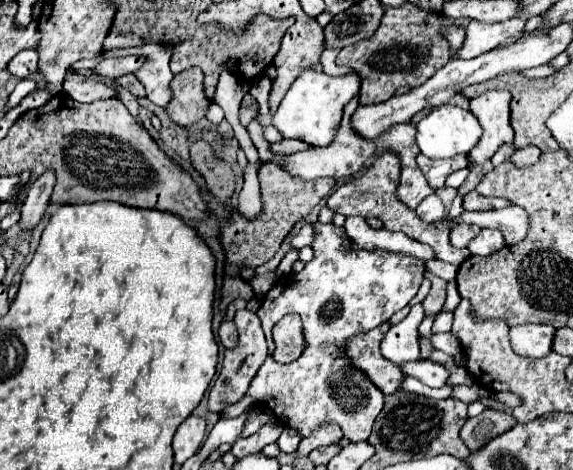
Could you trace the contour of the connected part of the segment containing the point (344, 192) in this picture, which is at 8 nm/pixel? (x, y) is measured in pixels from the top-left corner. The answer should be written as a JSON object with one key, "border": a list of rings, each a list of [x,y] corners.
{"border":[[[381,154],[379,158],[373,160],[373,164],[367,168],[367,172],[361,178],[353,178],[347,184],[343,184],[341,188],[337,188],[329,196],[327,206],[333,212],[343,214],[343,216],[361,216],[361,218],[375,216],[385,224],[387,230],[403,232],[403,234],[407,234],[409,238],[413,238],[417,242],[429,244],[433,248],[433,252],[435,252],[435,258],[459,266],[469,256],[469,252],[467,250],[457,250],[457,248],[453,248],[449,244],[451,222],[449,220],[445,220],[441,224],[425,224],[425,222],[421,222],[417,218],[415,210],[407,210],[407,206],[403,206],[403,202],[399,202],[395,198],[397,184],[399,184],[399,160],[395,158],[395,154]]]}

